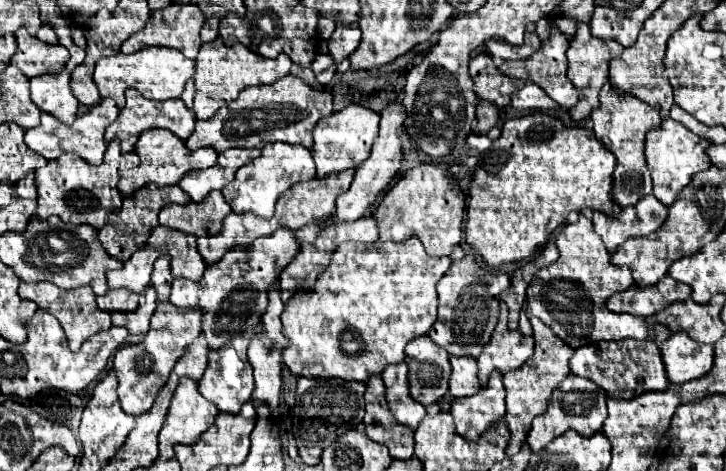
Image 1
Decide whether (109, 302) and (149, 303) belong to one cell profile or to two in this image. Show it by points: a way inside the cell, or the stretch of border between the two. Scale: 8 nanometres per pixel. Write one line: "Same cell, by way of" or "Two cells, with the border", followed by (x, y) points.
Two cells, with the border (111, 313), (113, 311), (119, 311), (119, 313), (133, 312), (139, 306), (141, 298)

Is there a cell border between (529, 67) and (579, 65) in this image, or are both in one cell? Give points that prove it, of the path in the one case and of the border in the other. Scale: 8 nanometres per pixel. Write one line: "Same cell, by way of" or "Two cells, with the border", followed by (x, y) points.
Two cells, with the border (568, 110), (579, 106), (577, 90), (567, 75), (569, 70), (567, 57), (569, 39)

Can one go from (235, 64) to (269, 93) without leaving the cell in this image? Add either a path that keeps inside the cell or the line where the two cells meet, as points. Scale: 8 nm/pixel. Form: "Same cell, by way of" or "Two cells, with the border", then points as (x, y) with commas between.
Two cells, with the border (197, 120), (206, 121), (215, 117), (218, 110), (233, 102), (247, 85), (272, 83), (290, 73)

